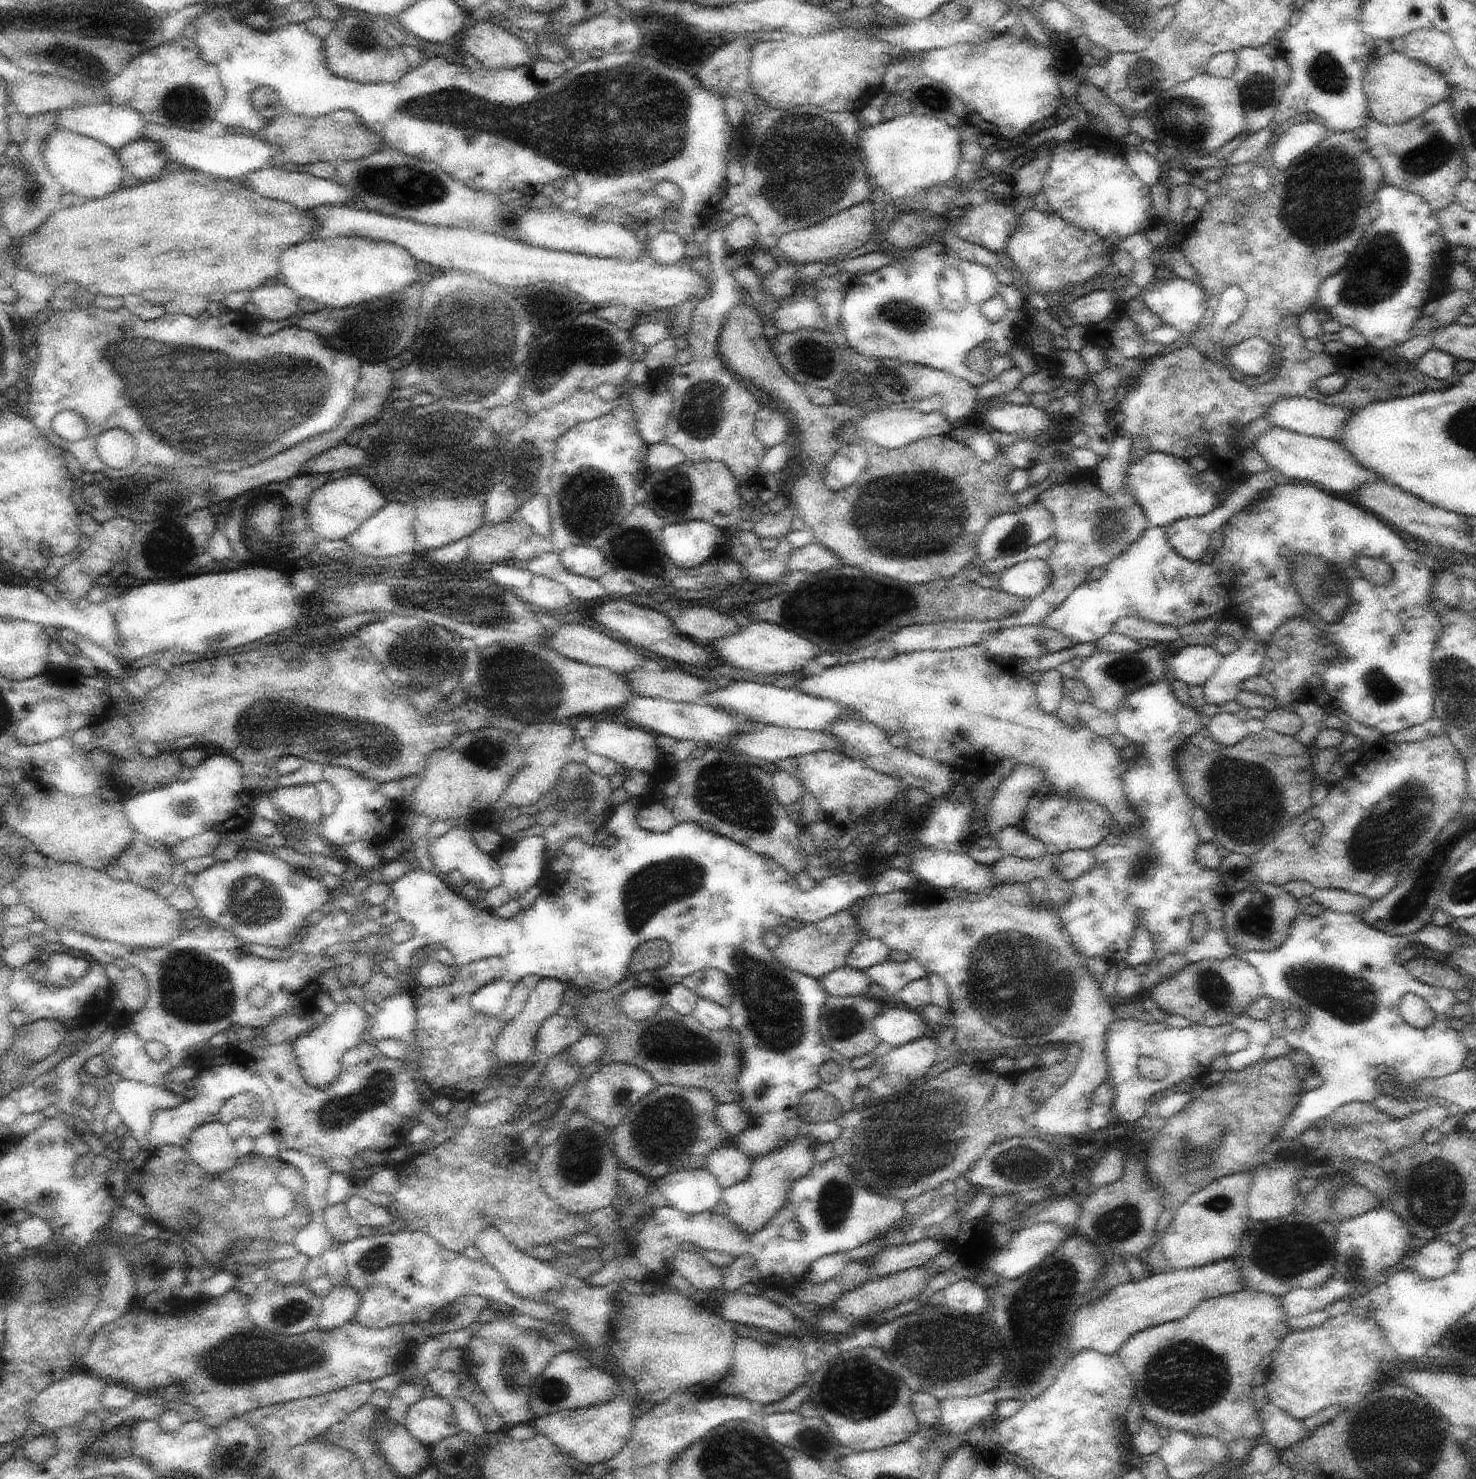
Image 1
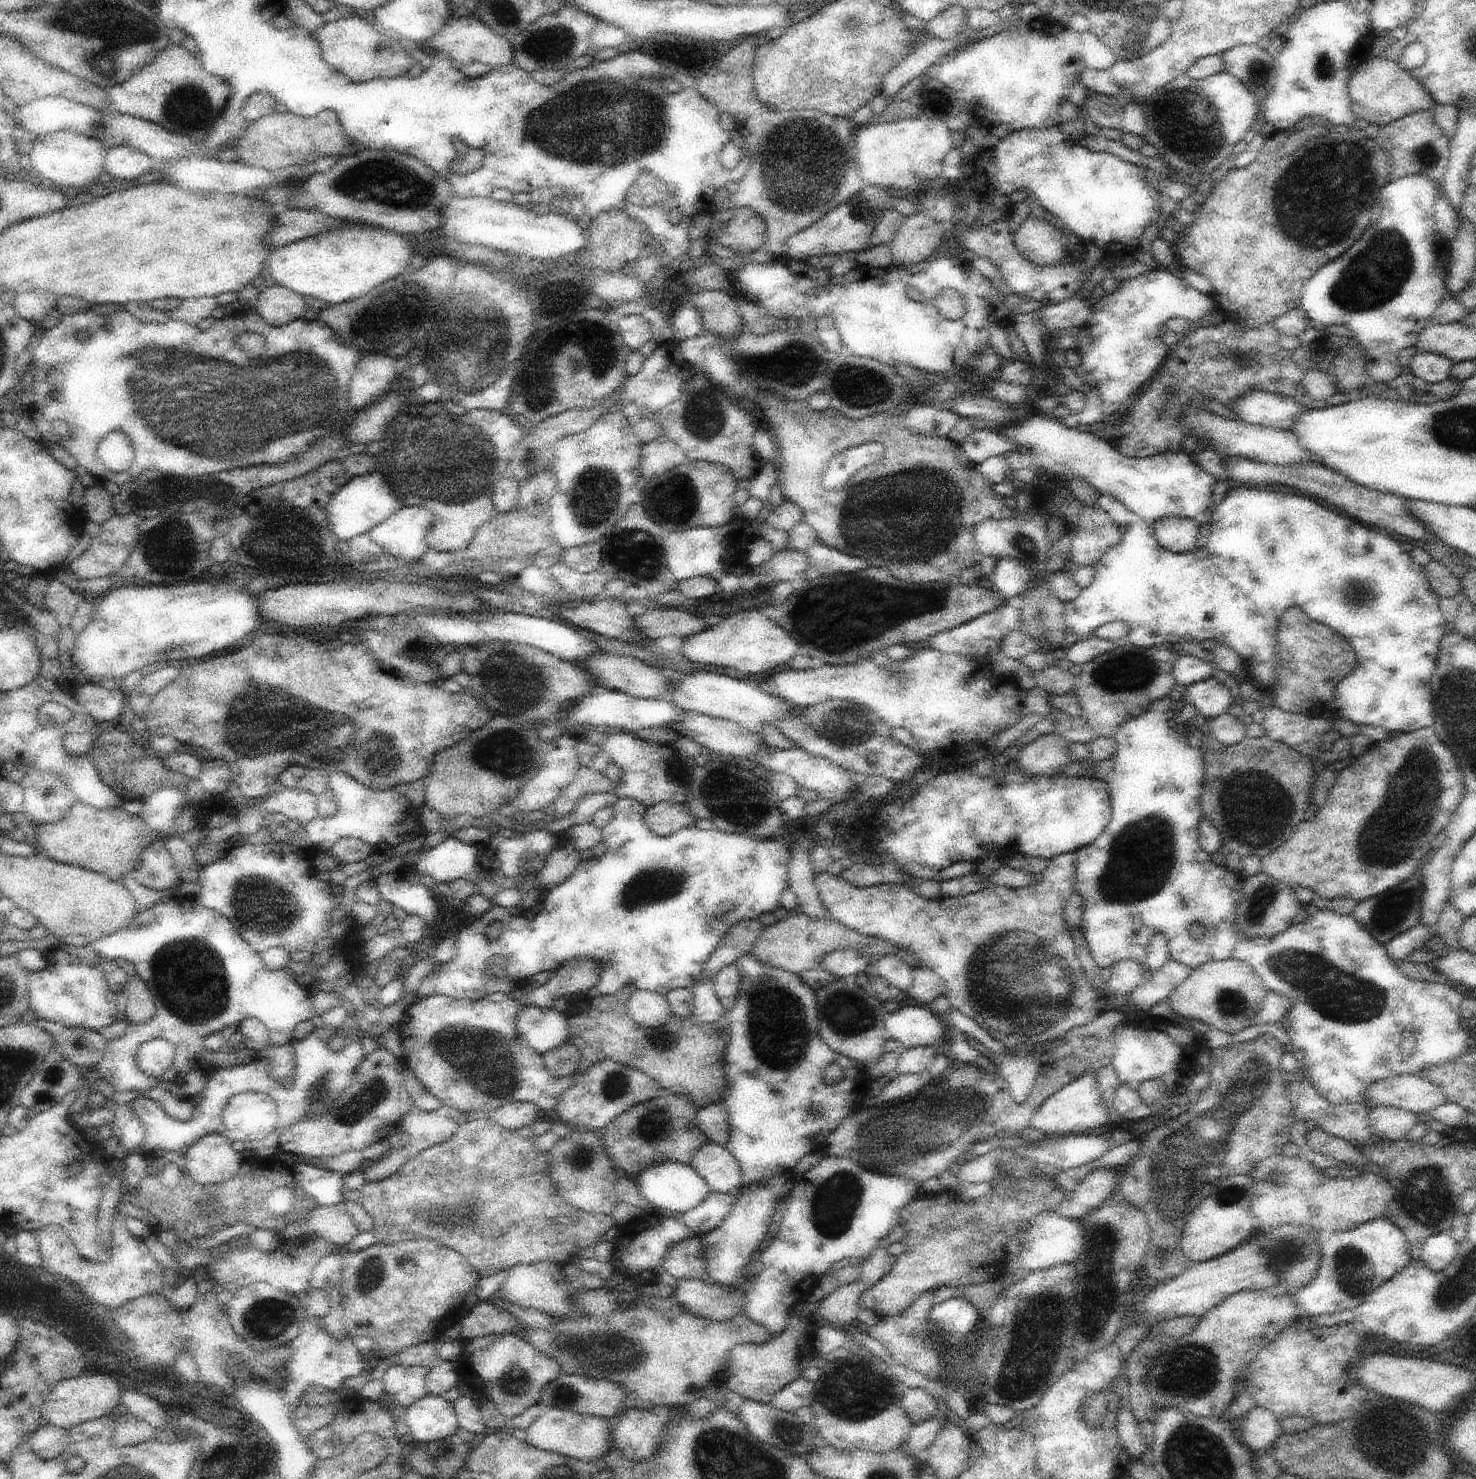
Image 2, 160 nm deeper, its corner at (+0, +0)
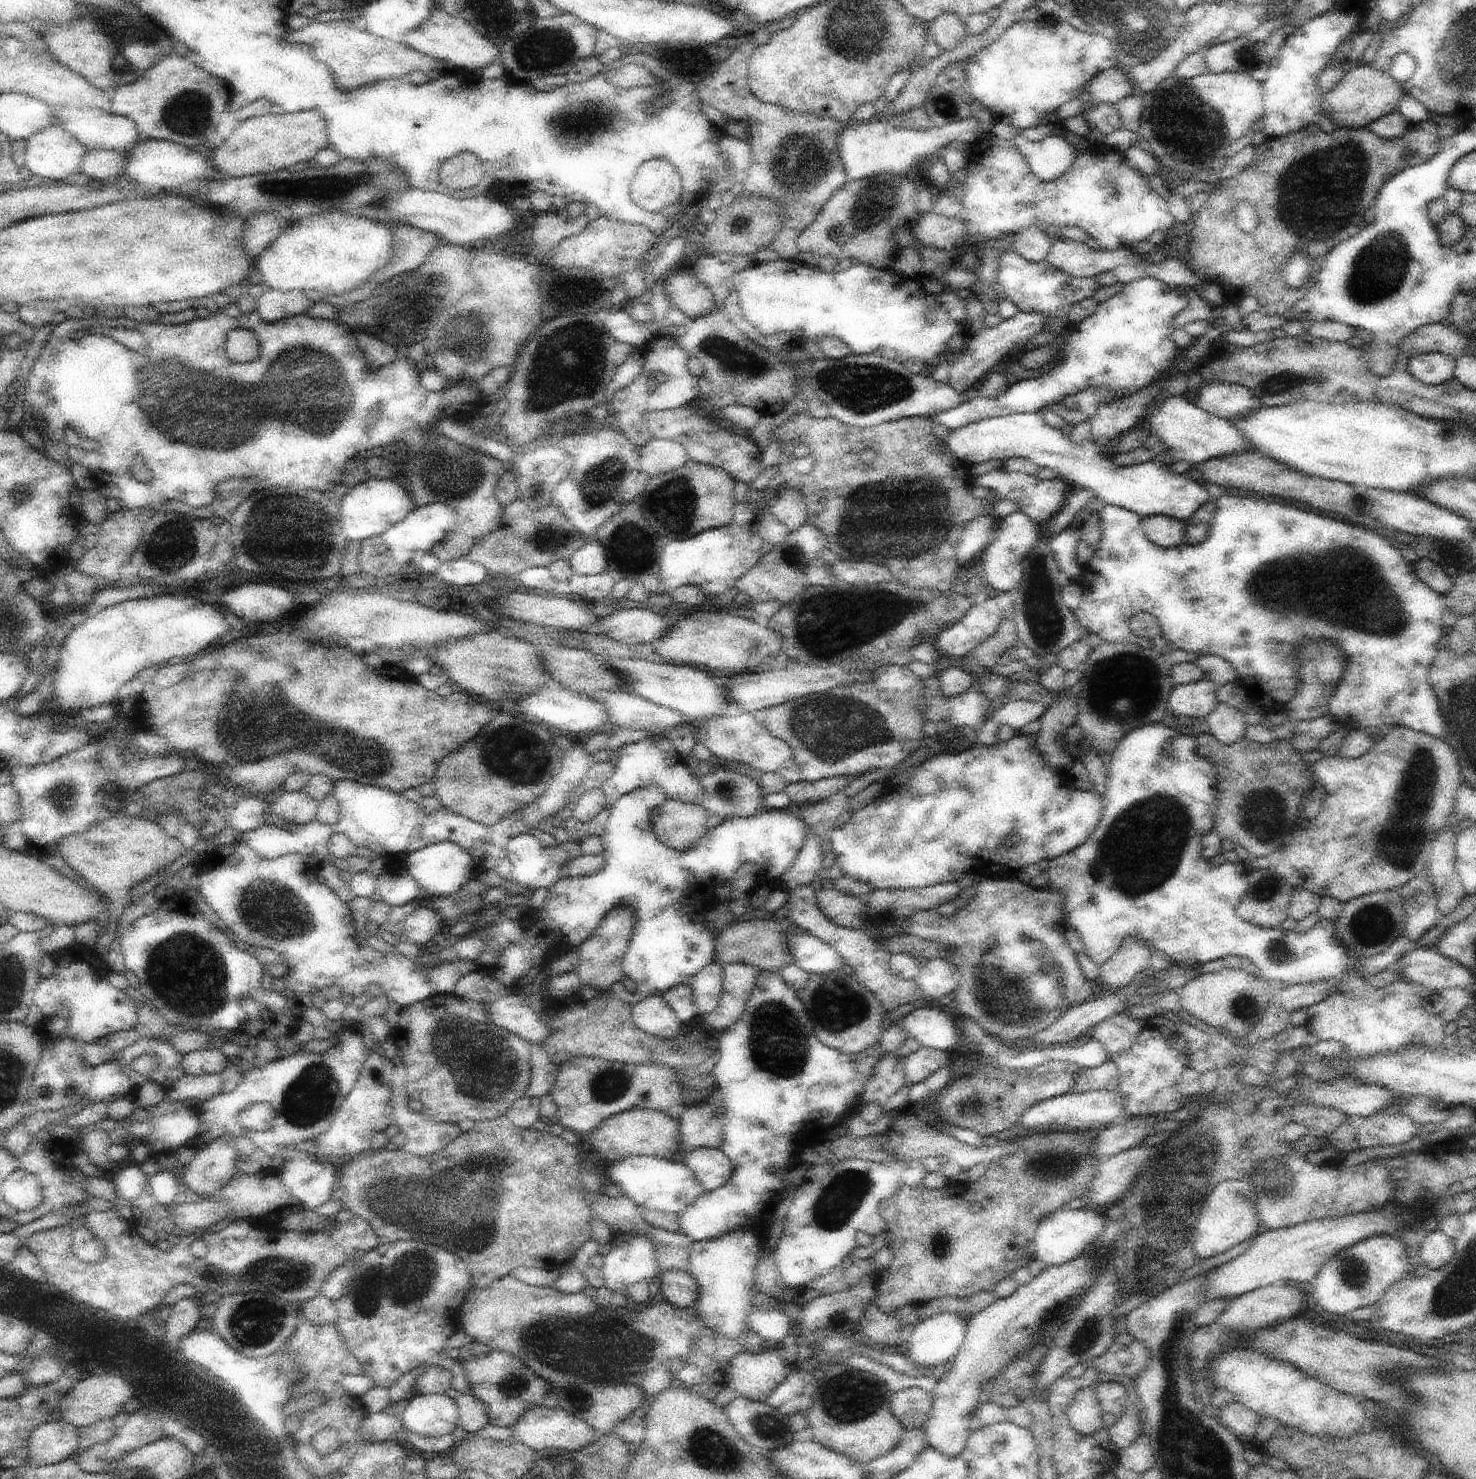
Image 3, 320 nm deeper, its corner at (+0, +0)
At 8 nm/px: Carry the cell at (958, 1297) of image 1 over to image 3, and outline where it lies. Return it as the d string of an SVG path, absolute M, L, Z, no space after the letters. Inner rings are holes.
M943 1312L916 1324L903 1349L906 1359L926 1368L951 1362L962 1346L967 1324L959 1313Z

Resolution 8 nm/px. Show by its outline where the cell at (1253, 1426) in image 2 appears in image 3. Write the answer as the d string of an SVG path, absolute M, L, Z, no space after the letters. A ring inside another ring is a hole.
M1240 1401L1225 1403L1217 1415L1223 1425L1226 1425L1236 1436L1250 1438L1256 1434L1256 1428L1261 1416L1250 1410Z

